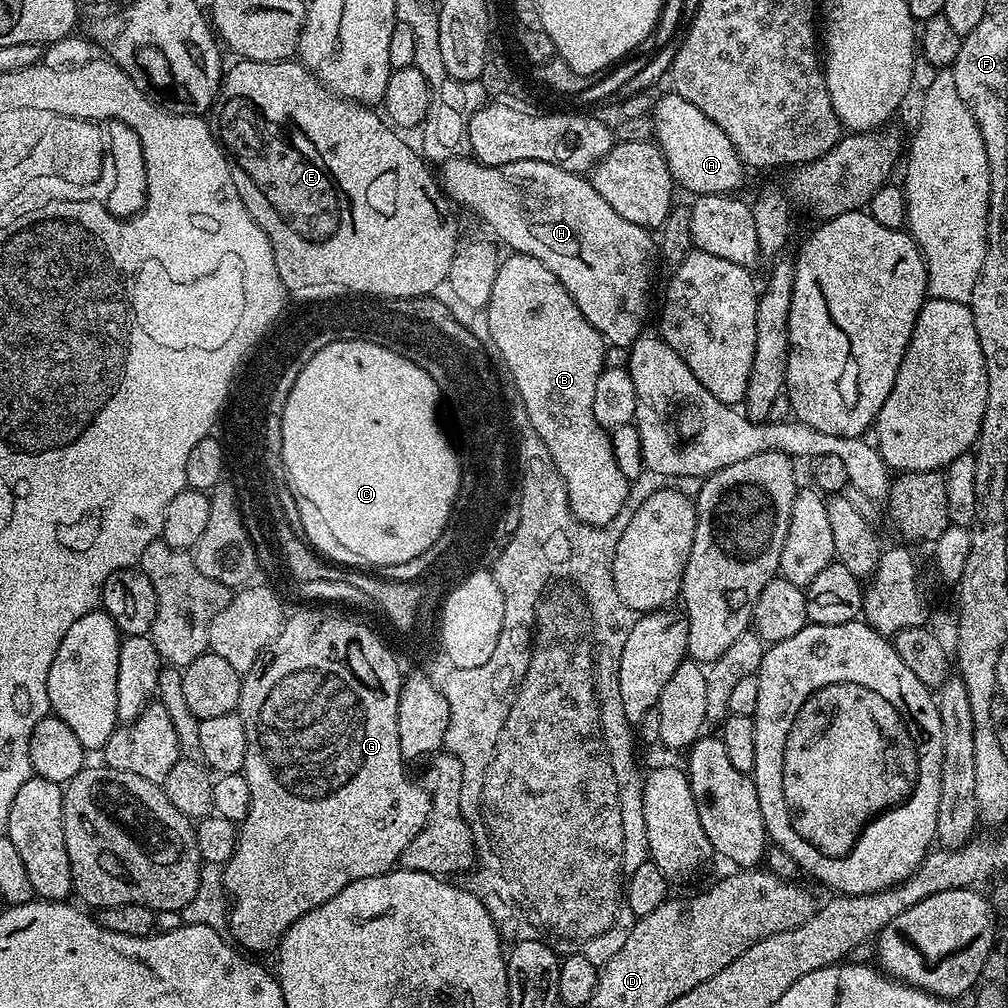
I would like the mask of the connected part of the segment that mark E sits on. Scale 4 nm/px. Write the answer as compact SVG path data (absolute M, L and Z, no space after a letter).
M295 59L278 62L254 62L253 60L235 61L232 69L223 73L220 90L216 94L214 107L210 116L214 121L224 157L228 159L230 174L234 178L234 186L238 186L238 194L254 222L266 234L270 246L274 250L274 266L278 270L281 285L288 292L294 290L311 290L314 288L348 288L366 296L391 298L394 296L427 296L435 293L436 287L443 285L448 279L450 262L454 262L454 254L458 247L456 241L456 216L453 205L444 194L440 181L427 168L425 157L416 152L403 140L395 127L386 123L385 117L369 105L358 104L355 100L347 100L337 92L331 92L320 79Z

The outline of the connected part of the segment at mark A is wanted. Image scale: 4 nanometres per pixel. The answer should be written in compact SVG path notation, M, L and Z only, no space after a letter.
M675 90L669 91L669 96L655 101L651 118L655 143L660 145L660 153L666 158L666 166L679 187L681 184L686 191L692 192L693 197L732 194L737 191L735 188L744 180L746 165L734 150L730 138L726 138L726 130L710 122L710 118L706 118L706 114L702 114L702 110L694 106L694 102L686 102L686 98L679 96Z

